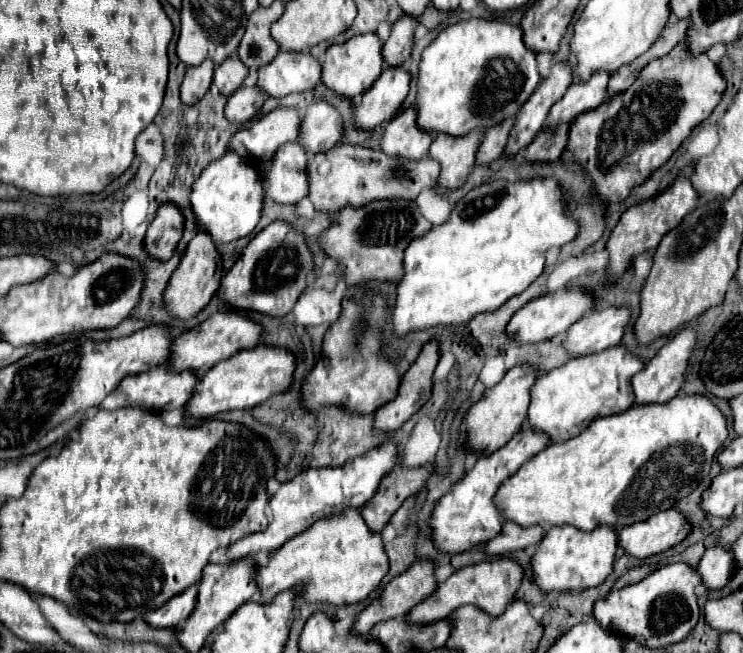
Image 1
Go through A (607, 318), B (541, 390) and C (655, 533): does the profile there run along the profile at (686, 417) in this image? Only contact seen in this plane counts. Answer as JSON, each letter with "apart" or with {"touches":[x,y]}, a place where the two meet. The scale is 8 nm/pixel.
{"A":"apart","B":{"touches":[592,421]},"C":{"touches":[647,517]}}

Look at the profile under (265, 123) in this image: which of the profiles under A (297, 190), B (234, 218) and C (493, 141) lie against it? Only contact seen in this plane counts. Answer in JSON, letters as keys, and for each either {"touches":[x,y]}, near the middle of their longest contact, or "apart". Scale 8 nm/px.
{"A":{"touches":[278,149]},"B":{"touches":[234,150]},"C":"apart"}

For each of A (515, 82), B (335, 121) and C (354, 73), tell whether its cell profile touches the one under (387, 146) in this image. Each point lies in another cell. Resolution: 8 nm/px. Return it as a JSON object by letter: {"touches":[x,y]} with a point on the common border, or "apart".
{"A":{"touches":[418,124]},"B":"apart","C":"apart"}

